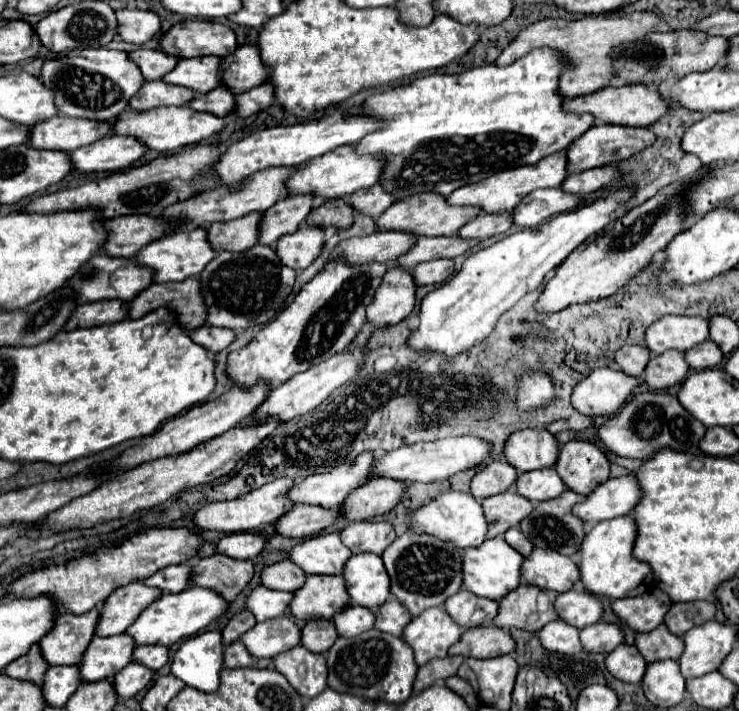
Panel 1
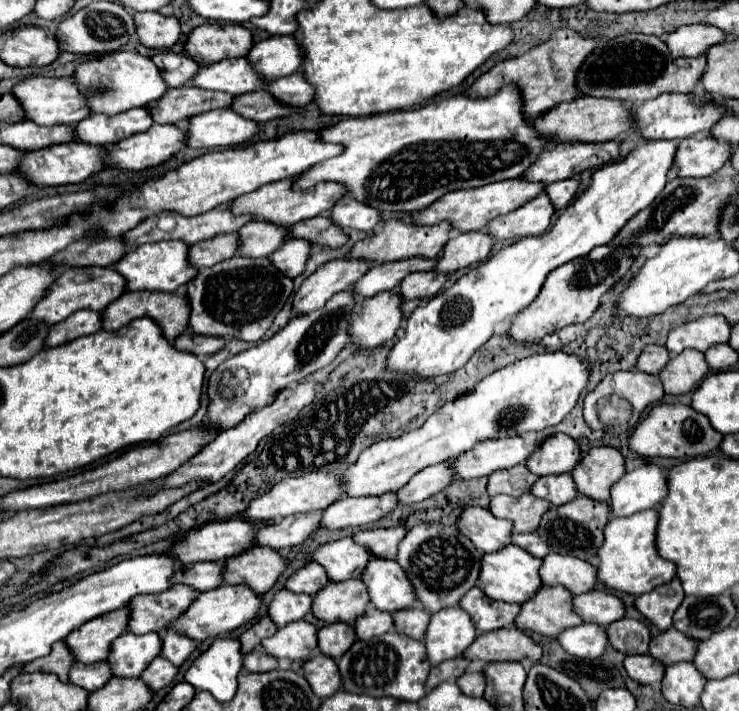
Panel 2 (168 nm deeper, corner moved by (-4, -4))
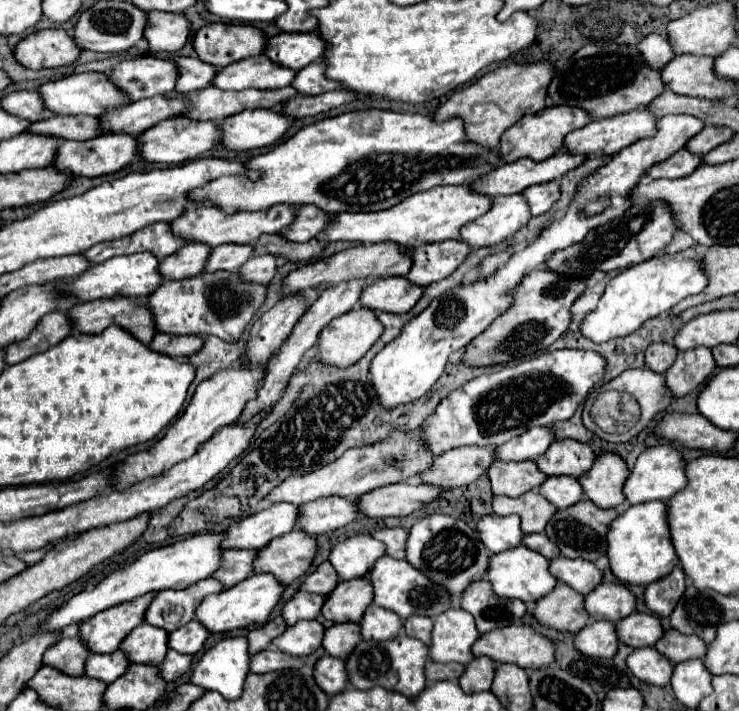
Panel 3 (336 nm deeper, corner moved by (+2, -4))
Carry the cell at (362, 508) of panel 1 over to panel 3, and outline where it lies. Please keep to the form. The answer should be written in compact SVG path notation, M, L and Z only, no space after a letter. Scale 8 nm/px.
M461 446L437 456L431 470L421 474L421 482L443 486L445 490L471 484L495 462L495 446Z

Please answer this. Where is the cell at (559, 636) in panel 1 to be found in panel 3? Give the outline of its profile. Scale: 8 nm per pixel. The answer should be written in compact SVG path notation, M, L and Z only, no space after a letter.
M593 620L581 632L575 634L575 646L579 652L591 658L613 658L619 648L619 638L613 622Z

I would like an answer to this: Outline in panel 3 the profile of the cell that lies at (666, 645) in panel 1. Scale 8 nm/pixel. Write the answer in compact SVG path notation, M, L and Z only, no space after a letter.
M669 630L655 644L655 648L665 654L673 664L685 662L691 658L705 658L707 644L699 636L685 636L677 630Z

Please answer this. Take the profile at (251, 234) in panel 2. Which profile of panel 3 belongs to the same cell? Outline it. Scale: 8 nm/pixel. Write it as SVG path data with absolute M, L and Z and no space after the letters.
M225 244L221 248L213 248L207 262L205 262L205 270L203 272L217 272L217 270L225 270L225 272L235 272L239 270L249 258L253 256L253 248L251 246L239 246L239 244Z

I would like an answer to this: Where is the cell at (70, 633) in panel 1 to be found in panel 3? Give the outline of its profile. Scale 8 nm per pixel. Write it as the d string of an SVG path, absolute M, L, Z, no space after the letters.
M157 592L149 596L139 596L137 600L129 600L125 604L117 604L109 610L95 614L93 618L81 624L81 640L87 644L91 652L109 654L119 648L123 638L145 620L145 612L153 602Z

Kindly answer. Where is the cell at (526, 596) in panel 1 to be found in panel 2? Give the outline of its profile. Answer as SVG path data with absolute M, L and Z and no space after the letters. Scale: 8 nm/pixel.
M563 586L539 588L533 598L521 604L515 626L519 630L531 630L541 636L557 636L561 630L583 622L573 612L571 598L573 596Z

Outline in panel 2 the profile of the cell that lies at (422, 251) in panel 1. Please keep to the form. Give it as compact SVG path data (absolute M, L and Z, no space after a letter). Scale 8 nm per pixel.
M423 256L411 258L411 260L395 260L387 264L375 264L353 288L359 296L375 296L383 290L399 290L401 280L419 270L433 270L439 256L435 260L423 260Z

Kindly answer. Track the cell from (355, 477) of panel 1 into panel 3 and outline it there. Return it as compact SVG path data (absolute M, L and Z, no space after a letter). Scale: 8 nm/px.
M555 350L499 372L483 374L453 390L425 422L425 444L443 454L457 446L501 446L529 428L569 420L605 376L605 358L589 350Z

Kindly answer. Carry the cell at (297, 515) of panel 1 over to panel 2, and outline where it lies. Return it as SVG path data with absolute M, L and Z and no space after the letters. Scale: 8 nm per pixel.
M393 492L367 498L341 498L321 512L321 528L341 530L349 526L367 526L395 510L395 502L397 498Z

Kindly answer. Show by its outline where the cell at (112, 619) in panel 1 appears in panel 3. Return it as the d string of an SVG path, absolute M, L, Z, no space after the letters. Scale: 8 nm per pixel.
M209 578L185 590L159 592L145 614L145 622L153 626L161 626L167 632L173 632L195 618L195 610L205 596L217 594L223 590L227 588L217 578Z

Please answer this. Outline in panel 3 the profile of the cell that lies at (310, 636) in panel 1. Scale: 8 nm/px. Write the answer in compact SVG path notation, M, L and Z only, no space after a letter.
M347 622L347 624L333 624L323 638L323 648L329 656L345 660L349 652L361 642L361 628L359 624Z

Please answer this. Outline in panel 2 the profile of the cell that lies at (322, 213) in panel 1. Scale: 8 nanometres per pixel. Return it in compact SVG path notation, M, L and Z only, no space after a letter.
M315 216L311 220L301 220L289 228L289 238L303 238L311 244L323 246L343 246L349 240L349 234L343 228L335 228L329 216Z

